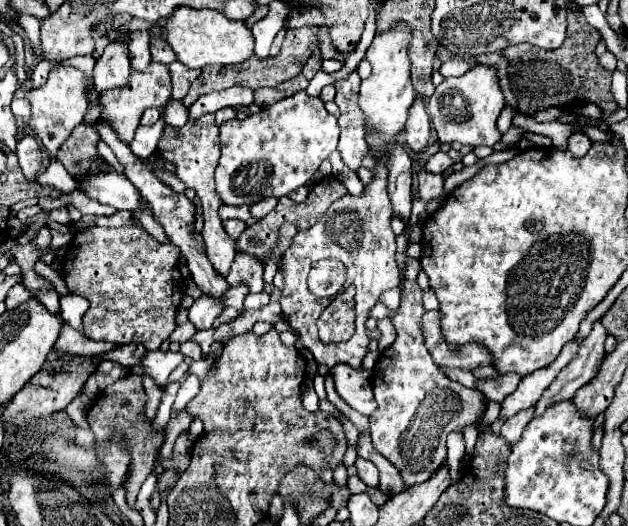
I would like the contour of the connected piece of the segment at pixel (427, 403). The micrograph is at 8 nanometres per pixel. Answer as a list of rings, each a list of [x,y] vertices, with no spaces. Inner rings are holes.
[[[408,257],[406,281],[402,285],[402,301],[398,313],[392,317],[398,337],[386,351],[382,351],[374,367],[372,389],[378,411],[370,415],[374,449],[400,471],[406,485],[410,487],[424,483],[444,465],[448,435],[452,431],[462,433],[468,425],[478,423],[486,407],[484,393],[448,379],[428,353],[420,325],[426,309],[422,305],[424,291],[416,283],[418,271],[420,261]]]

